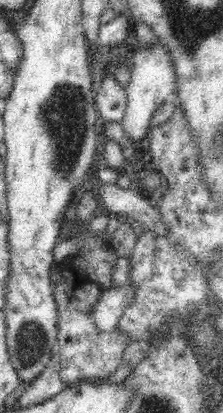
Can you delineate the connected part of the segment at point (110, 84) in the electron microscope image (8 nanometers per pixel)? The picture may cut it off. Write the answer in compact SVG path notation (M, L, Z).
M107 73L95 95L95 108L105 122L121 121L127 106L125 88L118 83L113 73Z

